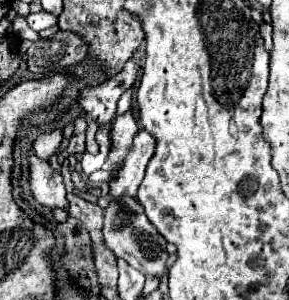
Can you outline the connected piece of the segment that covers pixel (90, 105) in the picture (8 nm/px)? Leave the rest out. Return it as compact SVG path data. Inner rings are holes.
M129 59L121 69L121 73L117 73L113 79L95 87L87 87L81 93L79 105L87 111L89 119L97 121L99 127L103 125L111 127L115 119L117 101L135 83L135 77L137 77L137 65L133 59Z

